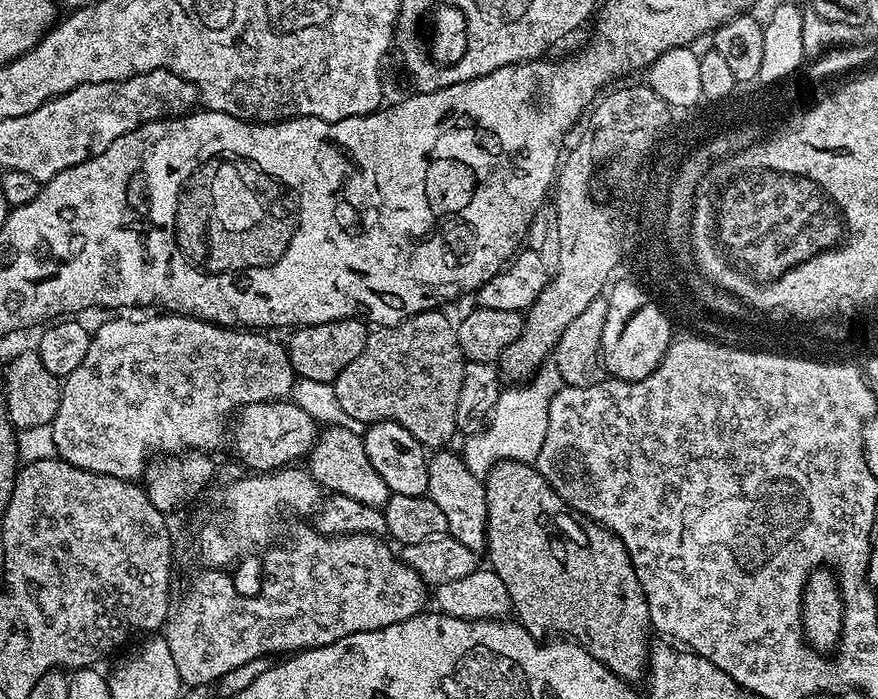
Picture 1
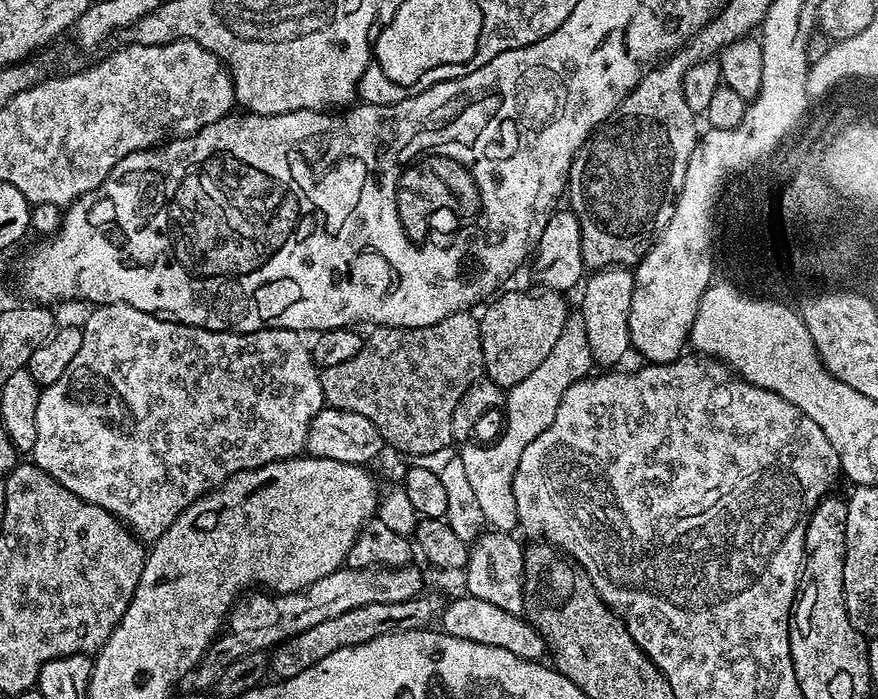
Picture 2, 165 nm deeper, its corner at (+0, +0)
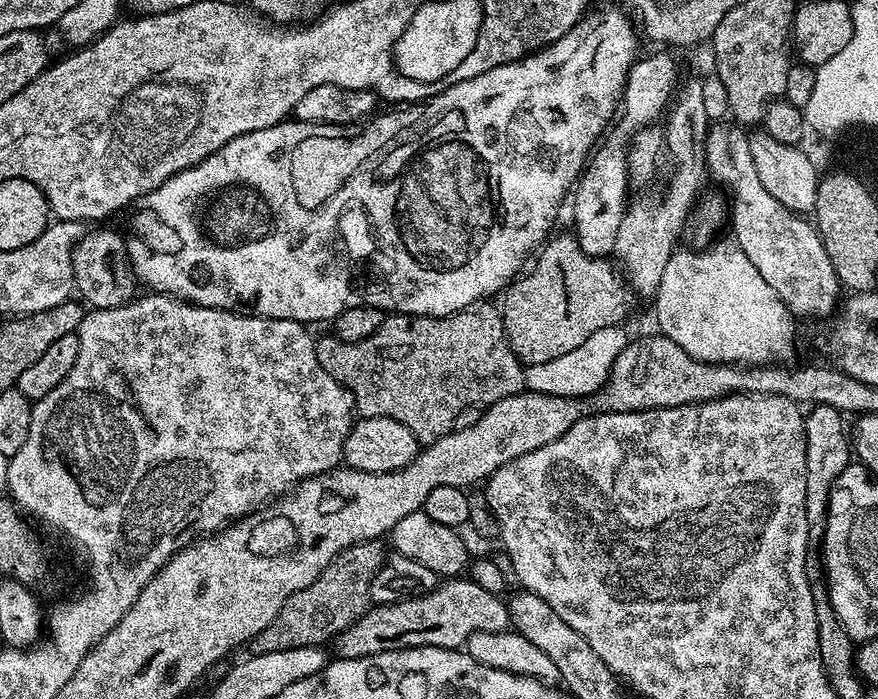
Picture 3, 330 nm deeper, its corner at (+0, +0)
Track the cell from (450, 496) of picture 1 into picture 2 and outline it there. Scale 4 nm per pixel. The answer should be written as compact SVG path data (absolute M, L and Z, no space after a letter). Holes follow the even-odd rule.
M495 530L481 531L479 536L471 542L468 549L468 561L462 569L464 584L467 595L474 598L483 598L485 602L491 602L494 606L501 607L502 610L510 610L510 614L515 616L524 612L524 549L523 543L519 544L515 540L515 535L498 532Z

